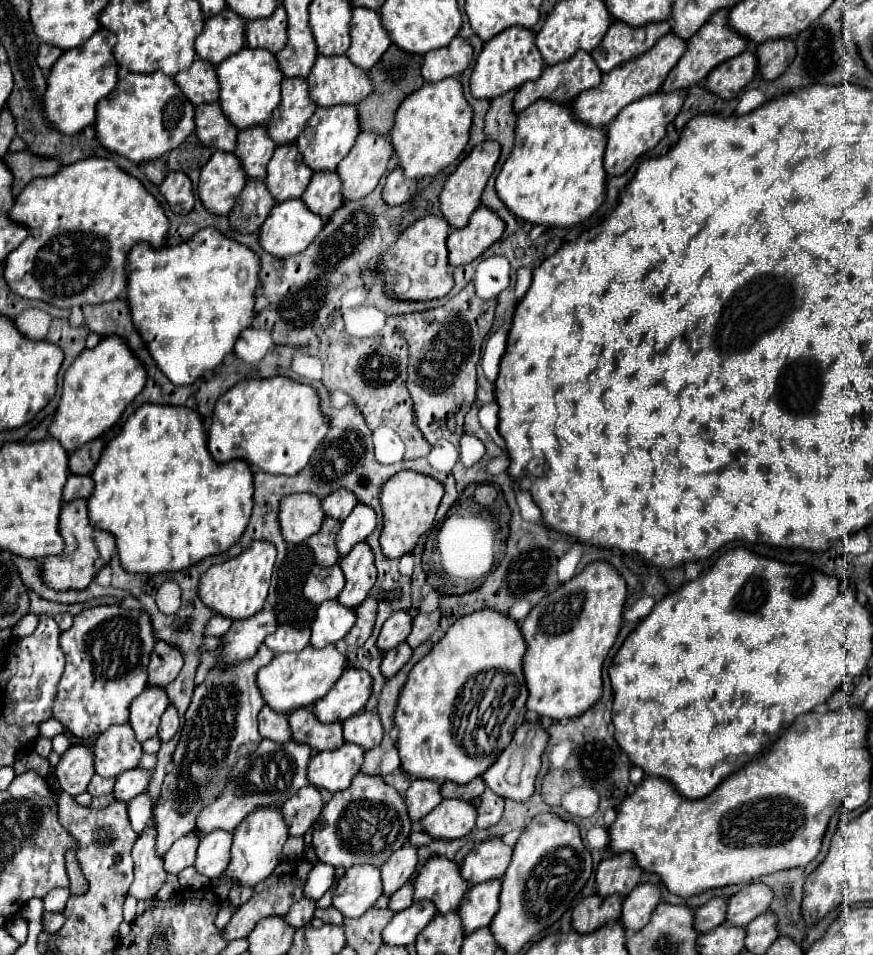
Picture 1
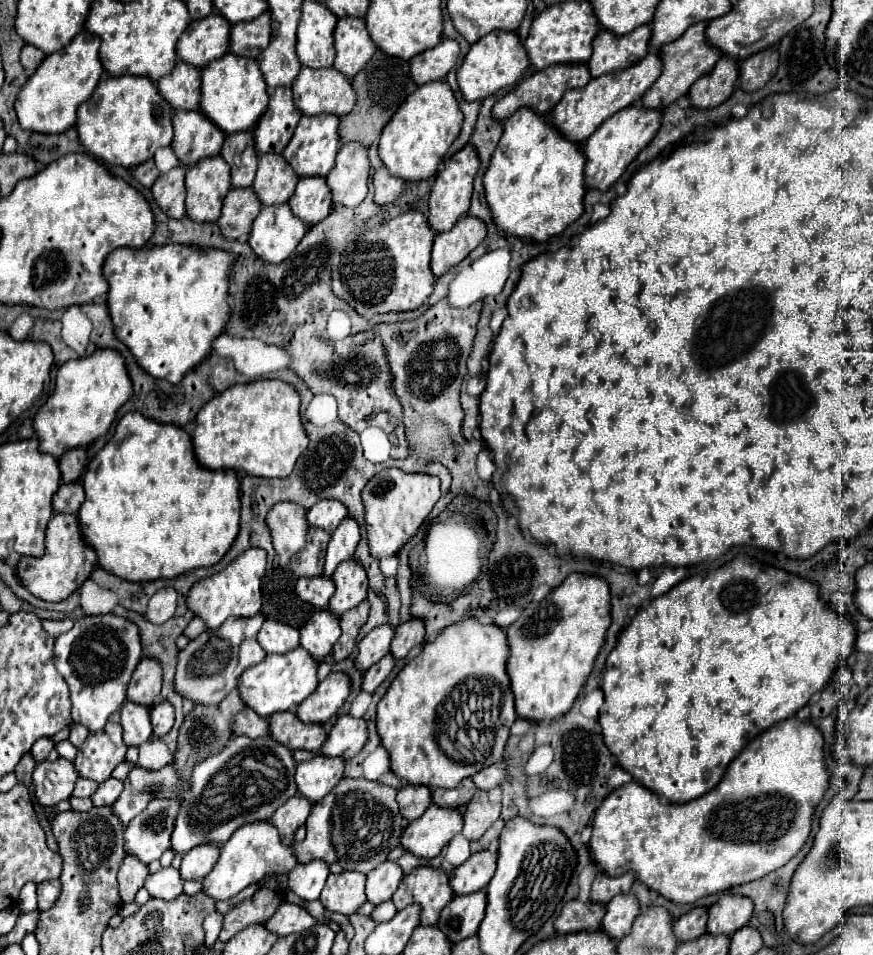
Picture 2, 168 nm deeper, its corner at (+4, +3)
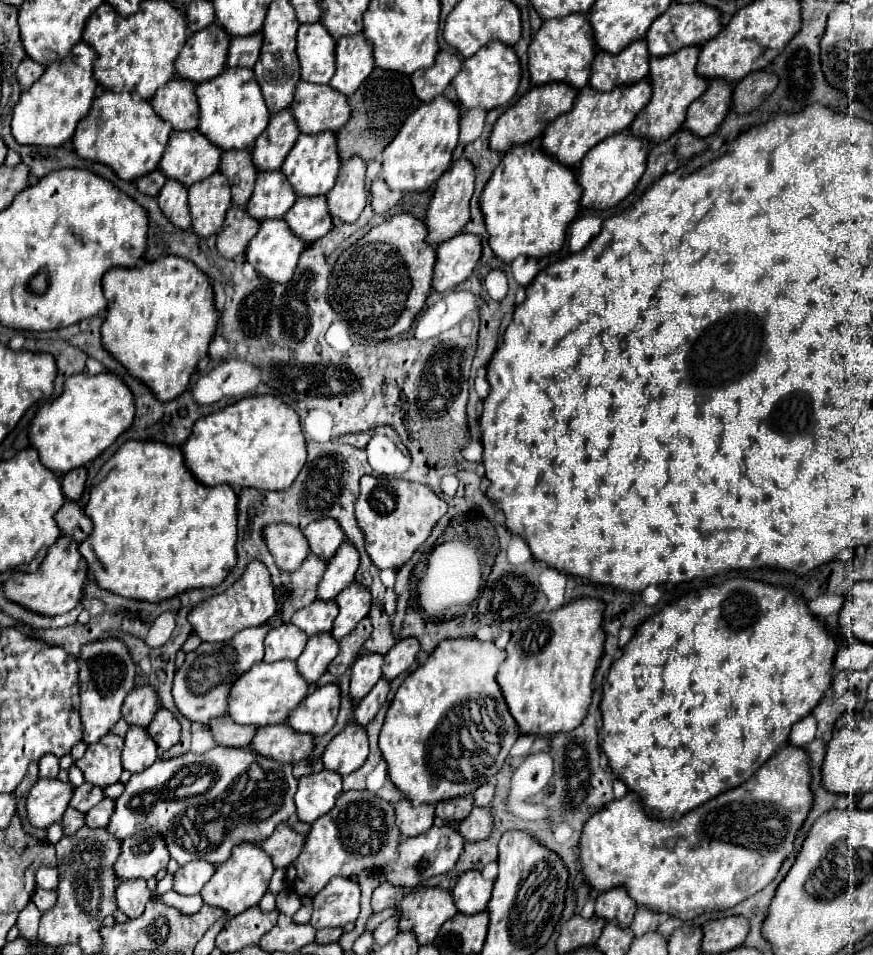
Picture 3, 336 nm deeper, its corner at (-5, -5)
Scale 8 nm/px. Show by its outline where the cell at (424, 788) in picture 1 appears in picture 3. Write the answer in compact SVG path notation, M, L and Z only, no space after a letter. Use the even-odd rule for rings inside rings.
M399 800L395 804L395 814L397 814L397 824L401 828L403 838L409 836L419 836L427 832L433 822L435 822L435 806L433 804L421 804L413 806L411 800Z

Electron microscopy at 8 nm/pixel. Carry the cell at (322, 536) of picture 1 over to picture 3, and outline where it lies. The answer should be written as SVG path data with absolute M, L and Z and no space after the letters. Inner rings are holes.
M309 554L303 560L301 568L291 574L291 584L289 584L291 596L283 604L283 622L289 622L295 610L311 604L311 600L317 598L317 584L323 578L325 570L327 570L327 560Z

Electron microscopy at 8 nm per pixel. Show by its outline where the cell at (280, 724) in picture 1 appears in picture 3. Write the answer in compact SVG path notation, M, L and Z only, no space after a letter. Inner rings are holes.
M227 714L219 716L217 720L211 720L209 728L211 728L217 744L221 744L221 746L237 746L237 748L249 748L251 740L253 740L253 736L257 732L257 726L237 724Z

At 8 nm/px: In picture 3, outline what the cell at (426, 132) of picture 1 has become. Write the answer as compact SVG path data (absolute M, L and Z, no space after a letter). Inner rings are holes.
M437 96L429 104L421 104L409 118L407 124L399 130L395 140L383 150L383 170L379 178L387 182L391 190L399 192L425 192L435 186L435 182L441 178L441 174L449 168L451 164L451 154L457 148L457 138L459 138L459 108L455 102L451 102L445 96Z

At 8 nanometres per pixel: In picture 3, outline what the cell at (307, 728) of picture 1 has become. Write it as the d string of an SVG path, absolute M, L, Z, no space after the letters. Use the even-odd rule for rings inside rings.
M279 724L257 728L251 748L255 752L263 752L263 756L271 756L273 760L295 764L301 760L309 760L315 744L311 734L299 734L291 726Z

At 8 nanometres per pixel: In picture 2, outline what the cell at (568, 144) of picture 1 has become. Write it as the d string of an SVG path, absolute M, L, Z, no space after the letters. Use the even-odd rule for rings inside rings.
M520 108L504 122L504 134L484 174L486 202L496 228L504 236L532 238L546 242L572 224L582 212L584 154L580 144L568 142L554 126L532 112Z

